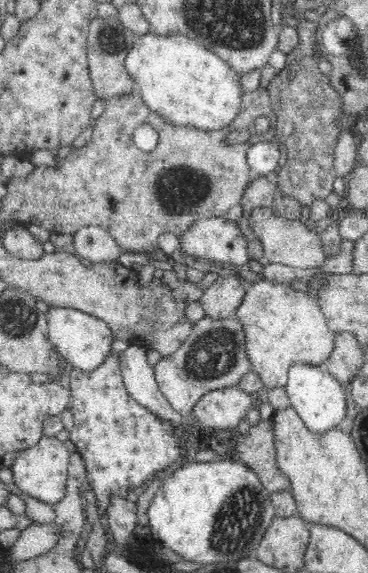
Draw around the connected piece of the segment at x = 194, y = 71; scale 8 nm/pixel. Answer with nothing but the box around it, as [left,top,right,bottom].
[124,32,243,129]

